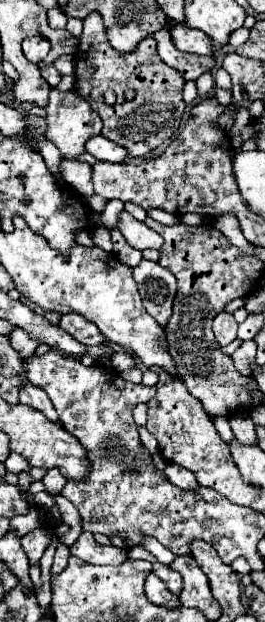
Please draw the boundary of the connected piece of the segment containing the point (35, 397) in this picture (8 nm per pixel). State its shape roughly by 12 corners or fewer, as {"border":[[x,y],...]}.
{"border":[[24,383],[20,403],[40,409],[50,421],[60,423],[54,407],[40,387]]}

